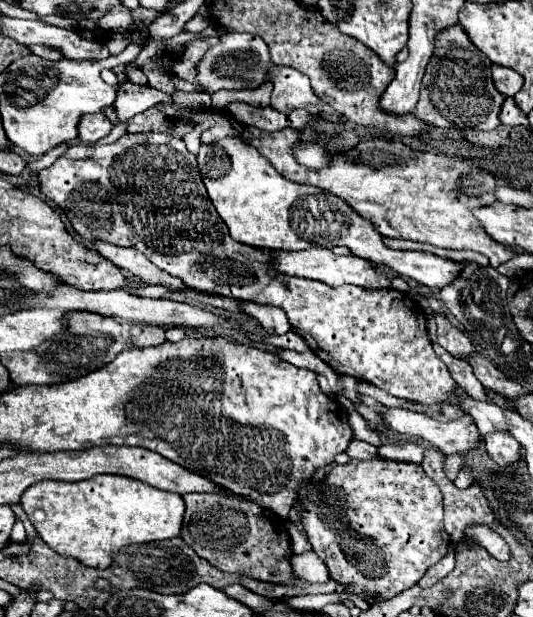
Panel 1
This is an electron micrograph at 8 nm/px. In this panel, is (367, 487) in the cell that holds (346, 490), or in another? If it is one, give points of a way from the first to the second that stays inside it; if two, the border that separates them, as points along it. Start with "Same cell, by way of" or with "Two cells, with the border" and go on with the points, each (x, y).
Same cell, by way of (355, 484)

